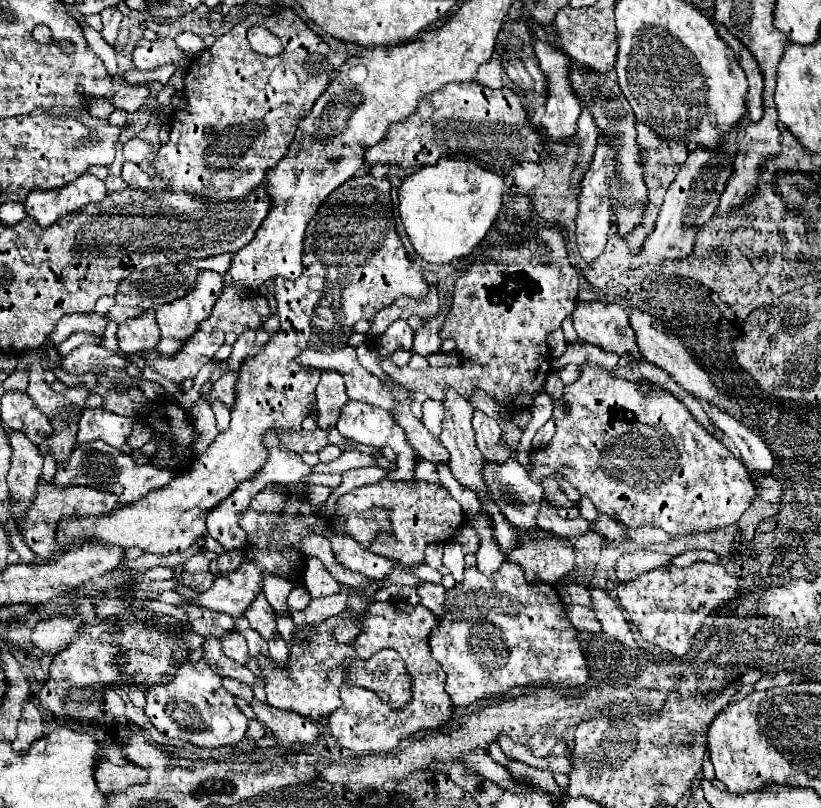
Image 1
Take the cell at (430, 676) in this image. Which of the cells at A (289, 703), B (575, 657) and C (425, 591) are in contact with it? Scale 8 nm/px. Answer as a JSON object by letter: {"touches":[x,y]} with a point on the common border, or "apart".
{"A":{"touches":[400,657]},"B":{"touches":[439,663]},"C":{"touches":[429,610]}}

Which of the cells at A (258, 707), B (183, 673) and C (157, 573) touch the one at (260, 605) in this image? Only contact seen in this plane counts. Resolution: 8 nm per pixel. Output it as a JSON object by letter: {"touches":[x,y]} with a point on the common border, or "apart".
{"A":"apart","B":"apart","C":"apart"}

